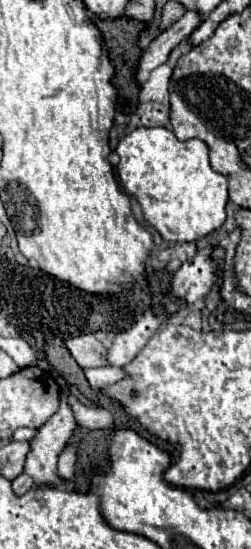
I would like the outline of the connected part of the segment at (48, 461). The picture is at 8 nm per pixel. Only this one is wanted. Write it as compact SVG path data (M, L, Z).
M61 395L59 411L29 439L29 453L23 473L27 473L37 485L63 485L65 479L57 475L57 457L73 437L77 421L67 405L67 397Z

